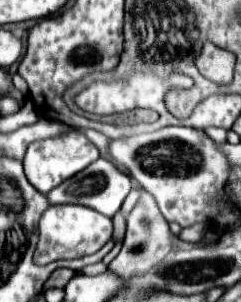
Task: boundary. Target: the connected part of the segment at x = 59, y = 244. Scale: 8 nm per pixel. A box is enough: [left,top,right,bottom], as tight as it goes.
[35,205,113,265]

